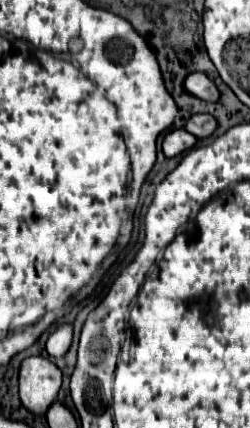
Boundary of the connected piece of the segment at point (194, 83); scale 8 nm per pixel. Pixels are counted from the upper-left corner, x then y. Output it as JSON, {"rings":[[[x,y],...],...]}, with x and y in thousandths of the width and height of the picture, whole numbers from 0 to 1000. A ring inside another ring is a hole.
{"rings":[[[804,168],[756,173],[740,187],[740,206],[748,206],[748,215],[764,215],[772,224],[788,224],[820,238],[876,238],[876,224],[884,224],[868,201]]]}

